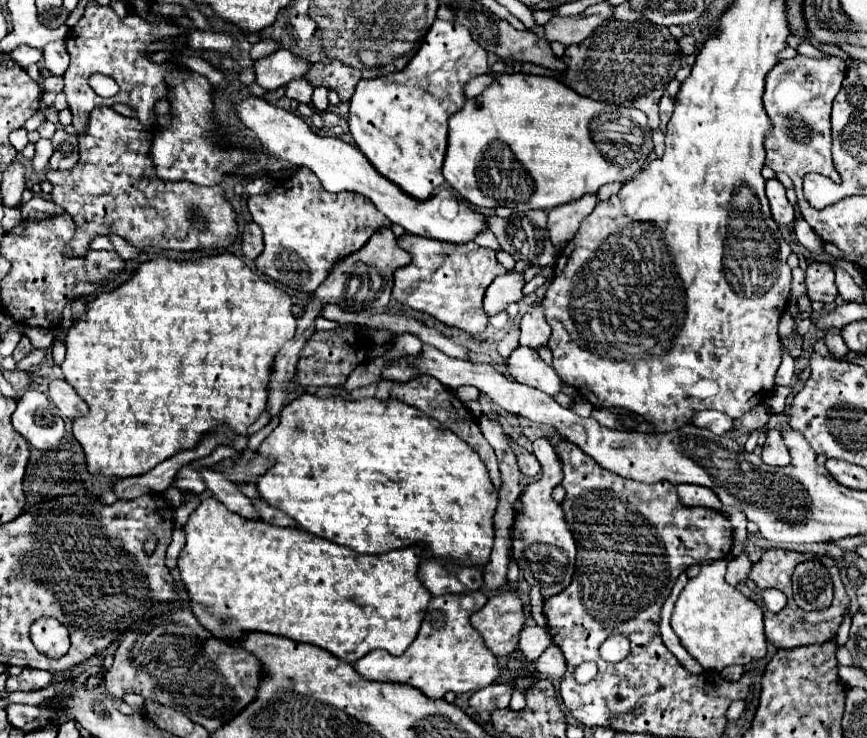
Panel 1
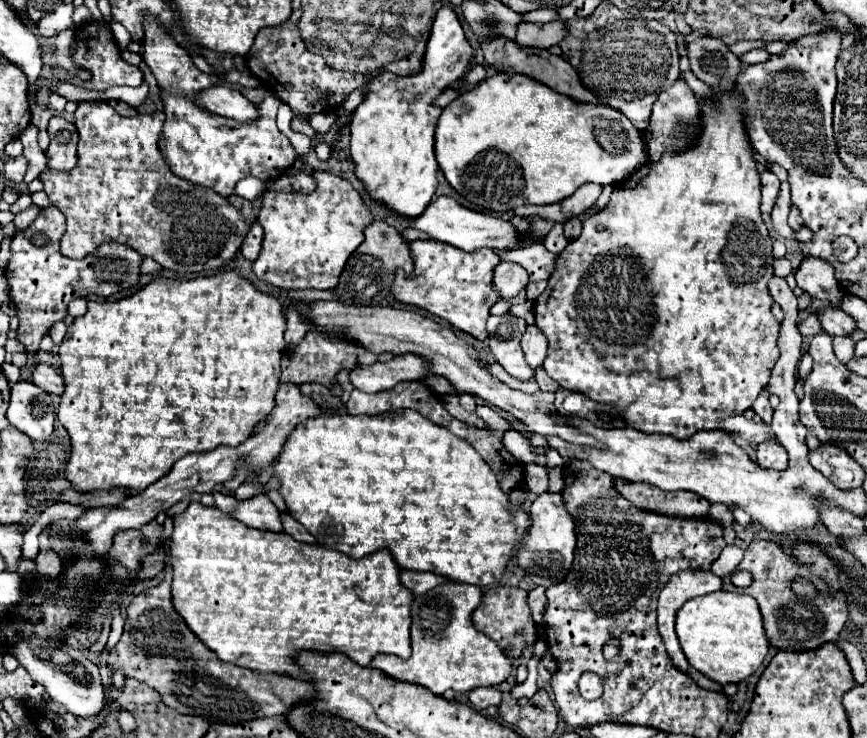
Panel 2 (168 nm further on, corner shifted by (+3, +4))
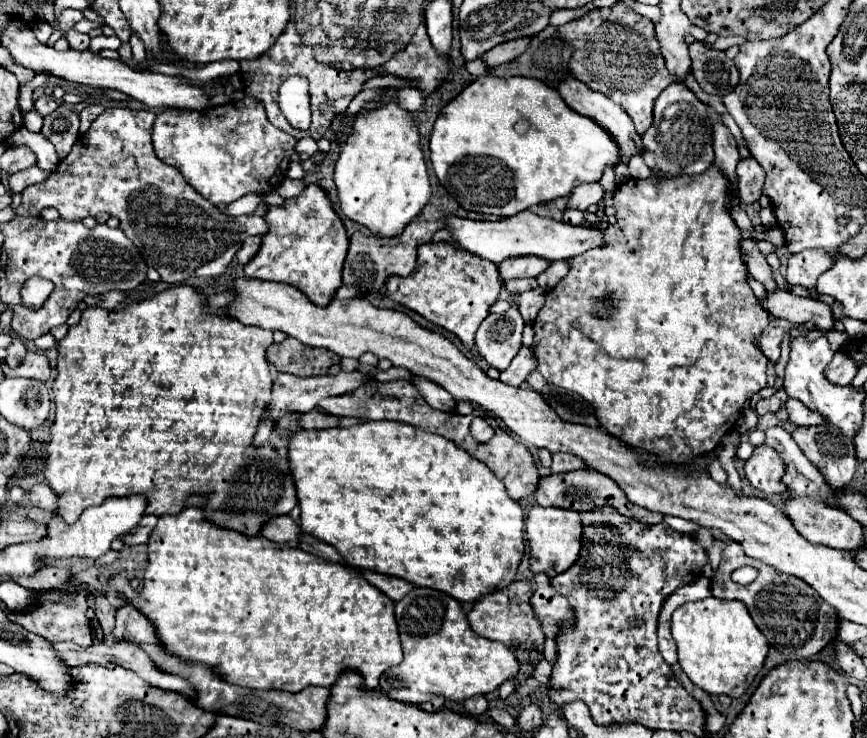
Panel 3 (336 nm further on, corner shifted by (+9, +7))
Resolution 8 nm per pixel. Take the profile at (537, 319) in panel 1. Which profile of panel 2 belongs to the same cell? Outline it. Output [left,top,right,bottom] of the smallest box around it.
[522,324,548,368]

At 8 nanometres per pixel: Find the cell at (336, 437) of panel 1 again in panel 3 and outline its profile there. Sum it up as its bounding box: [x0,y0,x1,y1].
[288,421,524,603]

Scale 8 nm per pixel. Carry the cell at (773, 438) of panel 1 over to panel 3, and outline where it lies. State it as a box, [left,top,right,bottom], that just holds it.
[744,445,788,495]

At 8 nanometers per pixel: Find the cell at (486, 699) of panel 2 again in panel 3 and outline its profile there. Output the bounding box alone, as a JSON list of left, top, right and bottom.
[464,695,488,717]

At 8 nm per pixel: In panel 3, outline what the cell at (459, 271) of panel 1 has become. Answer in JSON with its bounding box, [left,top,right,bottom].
[386,243,500,347]

